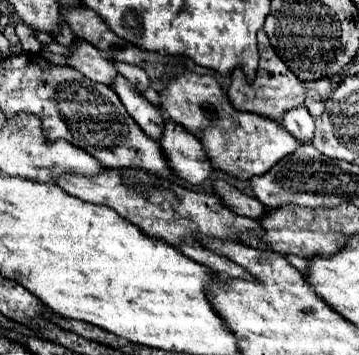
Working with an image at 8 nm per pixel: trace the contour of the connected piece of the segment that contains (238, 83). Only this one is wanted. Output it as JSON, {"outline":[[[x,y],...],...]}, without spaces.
{"outline":[[[286,65],[282,69],[276,71],[276,75],[270,75],[268,71],[258,71],[254,83],[248,83],[244,73],[240,69],[236,69],[232,73],[232,85],[228,89],[228,99],[234,105],[234,109],[242,109],[248,113],[258,113],[264,117],[270,117],[278,123],[282,123],[282,117],[286,111],[296,109],[304,103],[306,99],[306,89],[302,85],[302,81],[298,81],[298,77],[294,77],[294,73],[290,73],[290,69],[286,71]]]}

